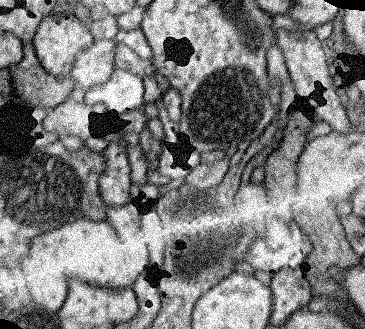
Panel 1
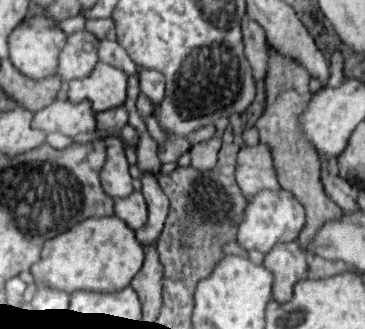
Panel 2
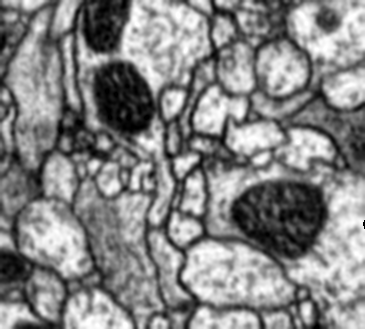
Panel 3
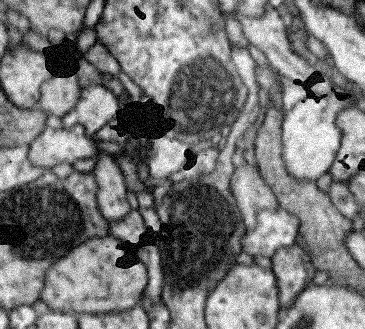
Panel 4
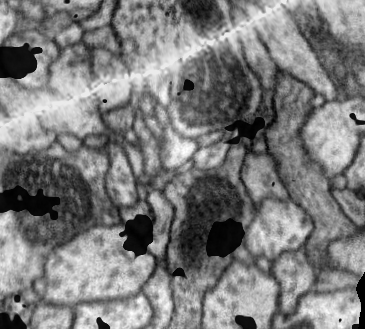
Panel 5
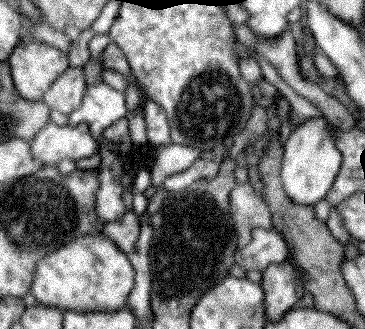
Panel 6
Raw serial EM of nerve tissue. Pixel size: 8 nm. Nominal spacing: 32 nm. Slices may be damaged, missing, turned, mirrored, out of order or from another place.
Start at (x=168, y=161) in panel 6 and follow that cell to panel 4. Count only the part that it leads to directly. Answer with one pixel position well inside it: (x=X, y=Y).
(x=165, y=155)

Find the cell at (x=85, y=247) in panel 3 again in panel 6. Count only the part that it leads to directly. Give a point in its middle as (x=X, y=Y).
(x=267, y=248)

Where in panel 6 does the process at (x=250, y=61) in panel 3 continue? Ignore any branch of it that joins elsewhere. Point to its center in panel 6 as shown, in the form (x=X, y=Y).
(x=69, y=88)

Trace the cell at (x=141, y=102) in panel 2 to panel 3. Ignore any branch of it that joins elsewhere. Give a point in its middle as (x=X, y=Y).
(x=172, y=142)

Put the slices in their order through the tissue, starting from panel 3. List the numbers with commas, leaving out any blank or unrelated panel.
3, 2, 5, 1, 4, 6

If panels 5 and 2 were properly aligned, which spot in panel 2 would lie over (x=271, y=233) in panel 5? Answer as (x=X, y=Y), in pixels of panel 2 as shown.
(x=264, y=228)

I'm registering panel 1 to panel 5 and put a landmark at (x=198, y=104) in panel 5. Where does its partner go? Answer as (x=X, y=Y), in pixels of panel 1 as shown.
(x=206, y=120)

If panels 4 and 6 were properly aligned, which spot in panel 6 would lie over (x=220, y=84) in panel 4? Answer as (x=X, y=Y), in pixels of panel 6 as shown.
(x=228, y=95)

